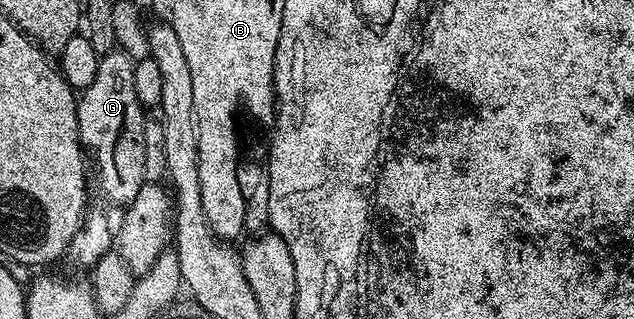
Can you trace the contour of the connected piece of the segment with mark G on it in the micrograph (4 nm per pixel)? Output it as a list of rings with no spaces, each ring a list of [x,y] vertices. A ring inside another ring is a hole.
[[[119,51],[105,52],[100,59],[100,70],[90,83],[90,87],[79,94],[76,107],[76,118],[80,124],[80,144],[90,158],[90,196],[86,201],[86,212],[80,230],[74,234],[68,244],[67,260],[81,265],[84,271],[91,270],[102,255],[113,248],[118,227],[122,227],[122,215],[126,215],[128,205],[134,203],[138,191],[144,186],[144,123],[146,110],[138,103],[134,95],[134,79],[131,74],[134,63],[128,56]]]

